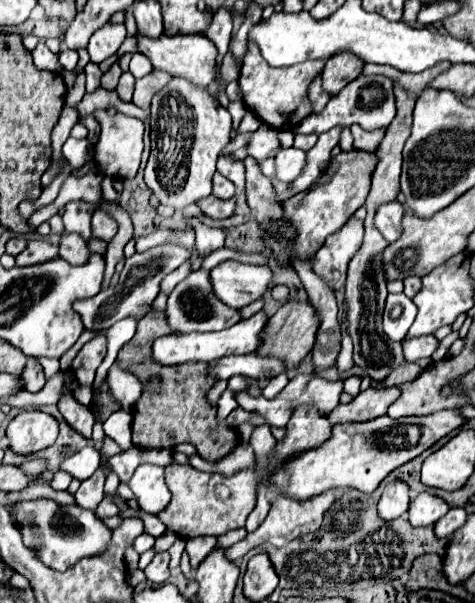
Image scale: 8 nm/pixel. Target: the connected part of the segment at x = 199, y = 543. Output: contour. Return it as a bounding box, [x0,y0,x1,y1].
[186,537,216,569]

